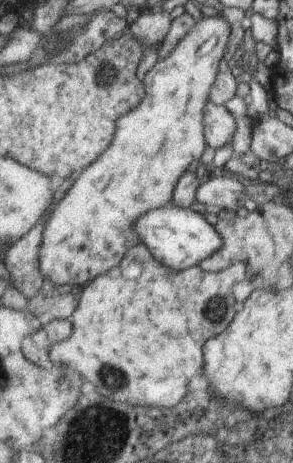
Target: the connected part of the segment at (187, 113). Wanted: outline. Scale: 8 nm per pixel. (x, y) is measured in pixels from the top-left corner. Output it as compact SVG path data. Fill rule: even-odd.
M218 16L217 18L203 18L201 21L196 23L192 30L187 34L182 41L180 41L173 52L163 61L159 61L154 65L154 69L148 71L144 80L144 98L138 103L136 108L122 115L116 121L115 137L111 141L111 145L107 147L107 151L93 163L89 165L81 175L78 175L77 179L72 181L71 187L65 192L65 195L60 199L60 202L56 203L56 206L50 211L50 216L42 229L42 240L38 251L38 268L41 272L43 279L48 279L51 283L54 283L54 287L61 287L68 283L73 285L75 290L78 292L83 285L87 285L92 279L95 279L97 275L117 267L121 263L126 253L137 244L141 243L138 233L134 230L136 221L147 213L149 210L161 209L167 204L171 203L173 192L176 183L179 178L187 172L189 165L193 161L199 161L203 151L205 151L206 141L204 134L204 107L209 101L208 95L213 83L217 79L218 67L221 61L223 61L223 53L227 47L227 40L231 31L230 24L225 20L224 17Z

